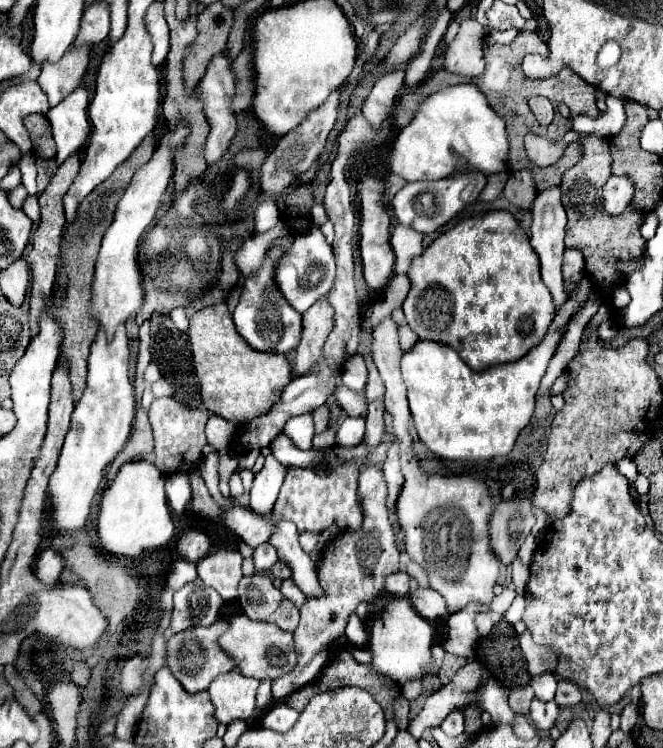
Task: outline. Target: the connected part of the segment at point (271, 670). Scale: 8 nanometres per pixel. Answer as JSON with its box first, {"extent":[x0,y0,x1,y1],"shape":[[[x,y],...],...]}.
{"extent":[221,614,297,680],"shape":[[[245,614],[231,618],[229,630],[221,636],[221,648],[237,662],[241,674],[257,678],[257,680],[275,680],[283,676],[283,672],[291,672],[297,666],[297,648],[293,642],[293,632],[285,632],[269,622],[253,622]]]}

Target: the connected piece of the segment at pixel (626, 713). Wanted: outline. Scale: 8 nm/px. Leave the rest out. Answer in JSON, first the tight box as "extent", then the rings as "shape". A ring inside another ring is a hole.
{"extent":[620,703,639,732],"shape":[[[638,703],[628,704],[620,714],[620,728],[624,732],[631,732],[639,720]]]}

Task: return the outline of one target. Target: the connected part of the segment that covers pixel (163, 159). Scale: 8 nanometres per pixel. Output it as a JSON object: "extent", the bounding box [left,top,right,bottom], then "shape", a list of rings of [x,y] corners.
{"extent":[93,120,189,338],"shape":[[[185,120],[177,122],[175,130],[169,130],[161,142],[159,148],[155,150],[155,156],[151,156],[151,160],[139,168],[139,172],[135,172],[129,188],[125,190],[125,194],[121,196],[117,210],[115,210],[115,220],[111,222],[111,226],[107,228],[105,236],[103,236],[103,244],[101,244],[101,252],[97,258],[97,270],[95,270],[95,280],[93,280],[93,314],[99,322],[99,326],[105,328],[105,334],[109,338],[113,338],[115,328],[125,322],[131,314],[135,314],[141,304],[143,304],[143,276],[137,264],[137,246],[141,240],[141,234],[147,230],[147,226],[153,222],[163,194],[169,186],[169,180],[173,176],[175,170],[175,150],[179,146],[183,146],[183,142],[189,136],[189,126],[185,124]]]}

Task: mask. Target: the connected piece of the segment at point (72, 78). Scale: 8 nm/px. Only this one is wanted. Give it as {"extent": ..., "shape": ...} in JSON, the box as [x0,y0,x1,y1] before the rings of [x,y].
{"extent":[39,46,89,104],"shape":[[[69,46],[69,52],[57,64],[43,64],[39,86],[47,94],[49,104],[59,104],[65,96],[69,96],[83,80],[83,74],[89,64],[89,46],[77,48]]]}

